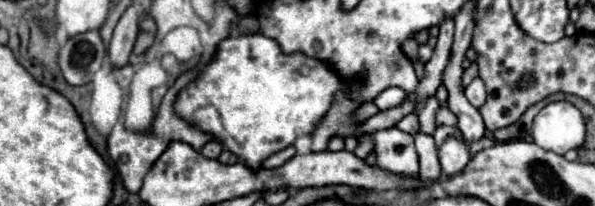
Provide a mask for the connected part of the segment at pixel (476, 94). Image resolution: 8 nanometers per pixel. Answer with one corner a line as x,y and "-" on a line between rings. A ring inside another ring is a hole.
476,77
464,91
466,99
474,105
474,107
482,107
484,101
486,101
486,87
484,87
484,81
480,77

